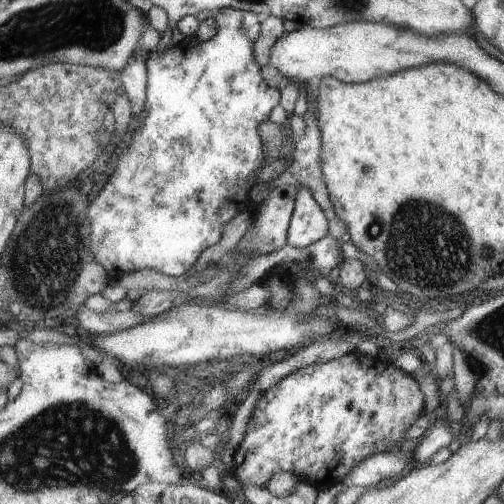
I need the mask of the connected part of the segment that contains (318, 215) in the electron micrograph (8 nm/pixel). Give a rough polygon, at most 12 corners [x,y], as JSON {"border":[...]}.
{"border":[[302,187],[287,230],[301,249],[325,237],[328,218]]}

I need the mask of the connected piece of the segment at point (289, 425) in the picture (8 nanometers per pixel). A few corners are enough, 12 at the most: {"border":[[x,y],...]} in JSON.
{"border":[[354,351],[259,396],[231,472],[318,492],[422,416],[412,375]]}

